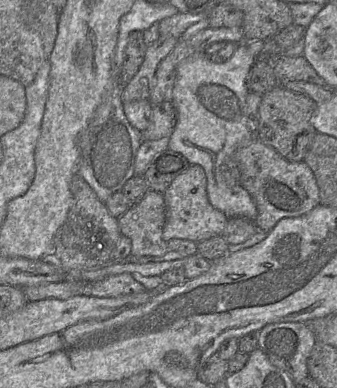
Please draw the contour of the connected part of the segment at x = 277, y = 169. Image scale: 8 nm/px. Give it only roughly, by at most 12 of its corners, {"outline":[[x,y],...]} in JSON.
{"outline":[[258,138],[233,162],[256,204],[254,222],[279,220],[320,204],[304,161],[288,161]]}

